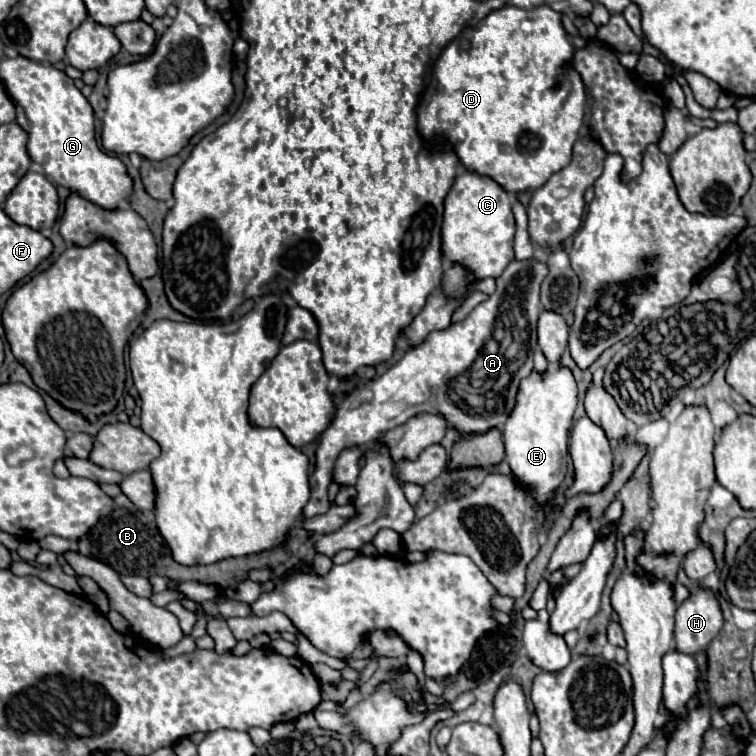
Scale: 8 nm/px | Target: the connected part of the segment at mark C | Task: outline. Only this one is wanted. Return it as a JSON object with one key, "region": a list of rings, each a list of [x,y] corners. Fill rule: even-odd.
{"region":[[[461,169],[451,191],[445,197],[443,215],[443,257],[447,263],[459,261],[477,277],[499,277],[515,259],[513,255],[515,217],[511,213],[509,193],[491,177]]]}

